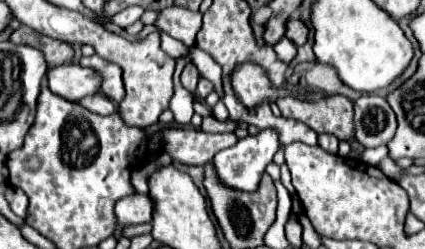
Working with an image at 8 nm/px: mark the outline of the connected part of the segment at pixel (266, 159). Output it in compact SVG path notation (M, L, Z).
M261 130L257 136L247 136L239 140L235 146L215 154L213 168L219 182L223 182L225 186L243 190L243 192L255 192L259 188L259 182L261 182L261 176L265 174L267 164L273 162L273 156L277 150L279 150L279 138L275 130Z

